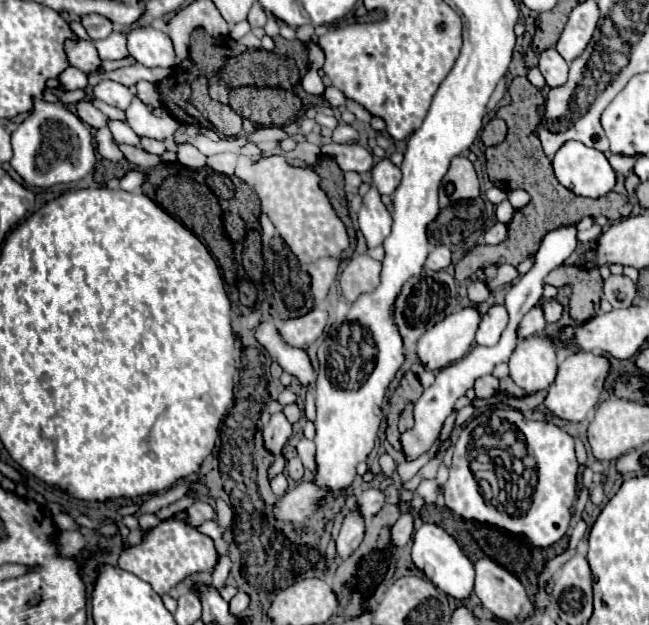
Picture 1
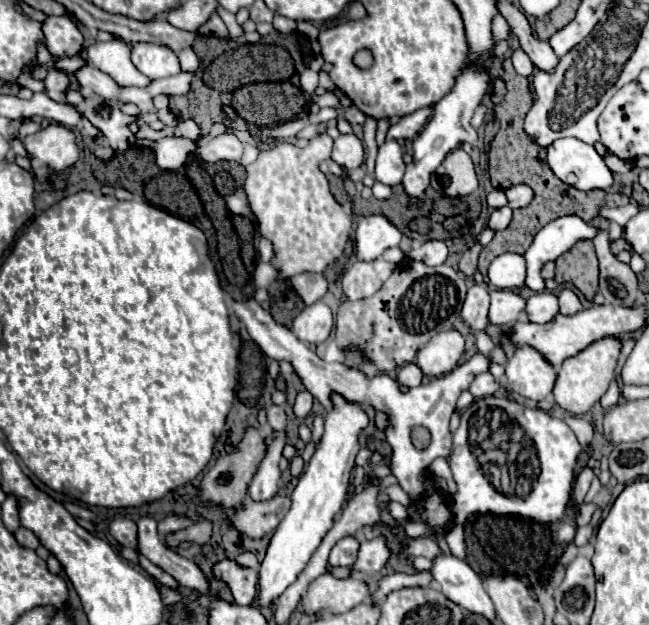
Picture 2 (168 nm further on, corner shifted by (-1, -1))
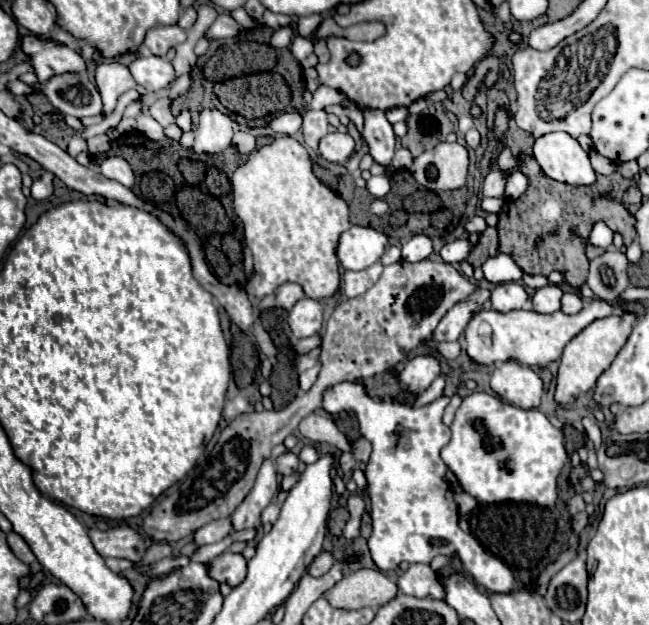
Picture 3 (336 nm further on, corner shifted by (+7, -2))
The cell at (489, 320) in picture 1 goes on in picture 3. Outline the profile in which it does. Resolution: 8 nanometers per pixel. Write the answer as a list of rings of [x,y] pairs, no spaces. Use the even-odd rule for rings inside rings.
[[[514,281],[502,283],[492,289],[490,303],[492,303],[492,309],[498,313],[524,309],[524,307],[528,307],[528,293],[524,291],[524,287],[520,283],[514,283]]]

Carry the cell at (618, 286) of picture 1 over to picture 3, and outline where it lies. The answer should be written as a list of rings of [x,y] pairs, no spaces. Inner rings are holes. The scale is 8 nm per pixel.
[[[608,249],[604,255],[594,257],[590,261],[588,273],[588,287],[594,295],[606,303],[616,303],[622,291],[630,285],[628,283],[628,259],[618,249]]]

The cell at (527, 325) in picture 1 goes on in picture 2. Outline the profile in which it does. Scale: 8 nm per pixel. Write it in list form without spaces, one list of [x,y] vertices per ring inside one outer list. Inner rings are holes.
[[[538,292],[538,294],[532,294],[528,298],[528,304],[526,304],[526,314],[528,314],[528,320],[530,322],[536,322],[536,324],[544,324],[544,322],[550,322],[556,314],[558,314],[558,298],[554,292]]]

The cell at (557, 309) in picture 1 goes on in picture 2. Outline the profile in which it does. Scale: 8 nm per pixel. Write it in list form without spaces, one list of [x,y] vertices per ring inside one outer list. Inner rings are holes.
[[[566,288],[560,290],[558,300],[560,300],[560,314],[576,314],[582,310],[580,298],[572,290],[566,290]]]

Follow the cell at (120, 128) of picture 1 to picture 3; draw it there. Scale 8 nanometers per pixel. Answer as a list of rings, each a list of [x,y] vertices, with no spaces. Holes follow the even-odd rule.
[[[58,75],[44,85],[42,93],[60,113],[66,115],[82,119],[102,113],[100,93],[88,75]]]

